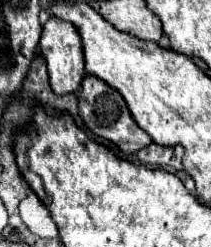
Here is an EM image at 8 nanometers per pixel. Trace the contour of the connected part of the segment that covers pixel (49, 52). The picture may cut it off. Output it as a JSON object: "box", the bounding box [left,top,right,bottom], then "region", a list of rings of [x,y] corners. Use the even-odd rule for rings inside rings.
{"box":[40,17,84,95],"region":[[[50,17],[42,27],[40,55],[46,61],[50,87],[56,95],[74,93],[84,79],[82,43],[68,21]]]}

